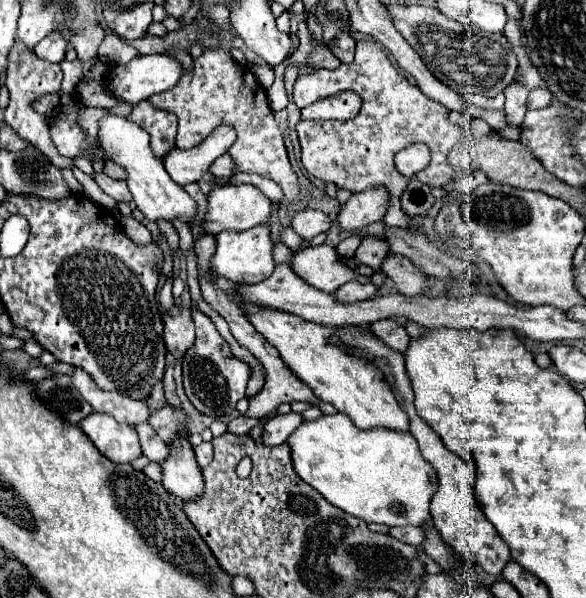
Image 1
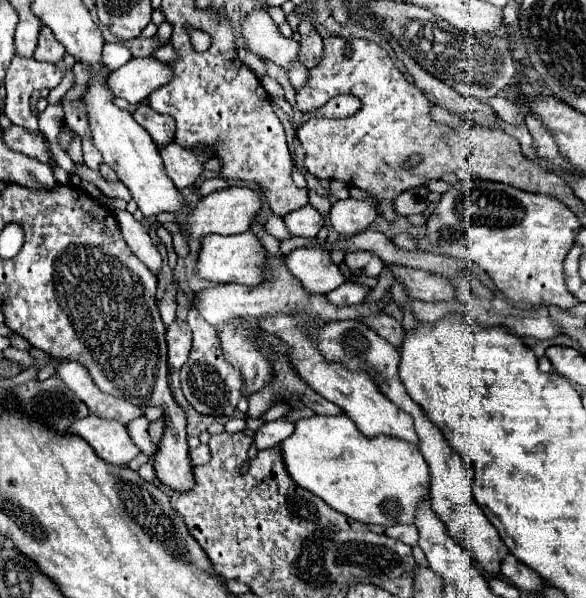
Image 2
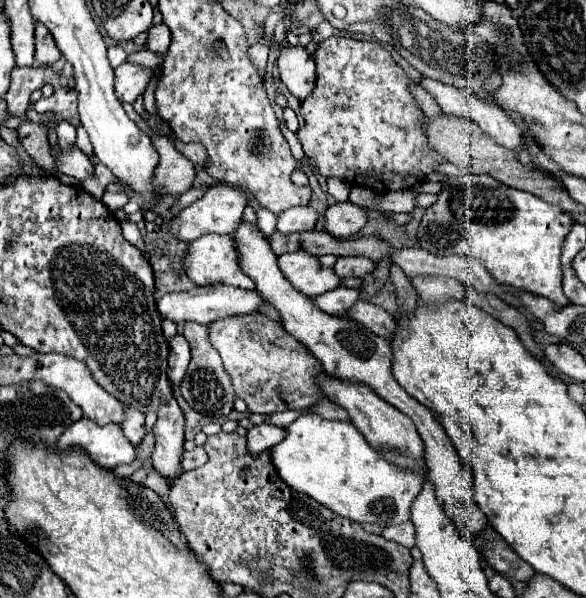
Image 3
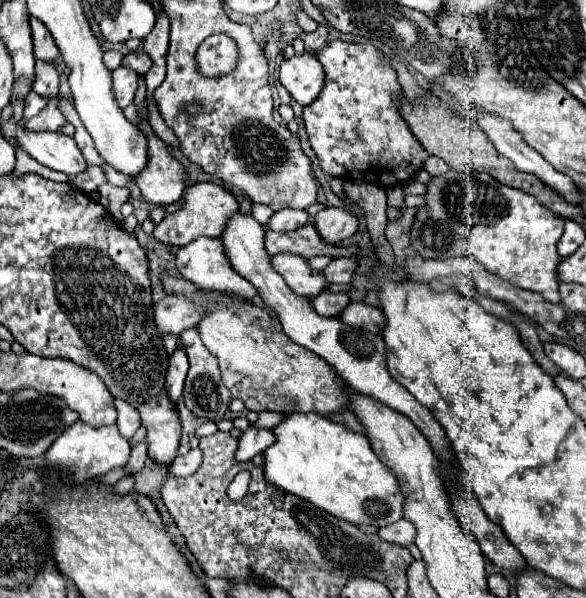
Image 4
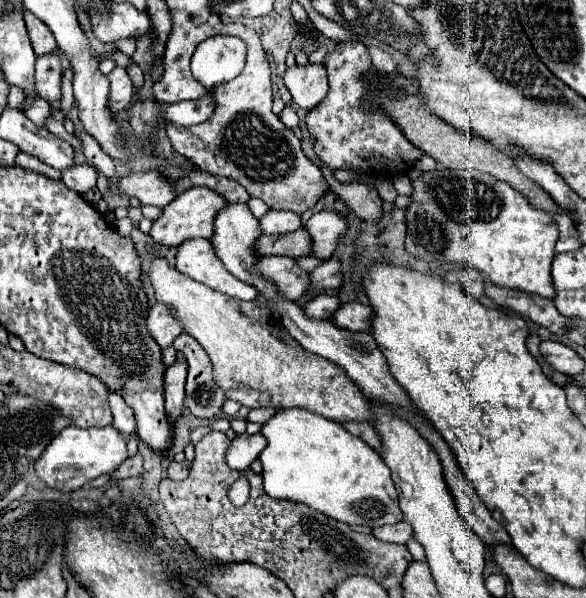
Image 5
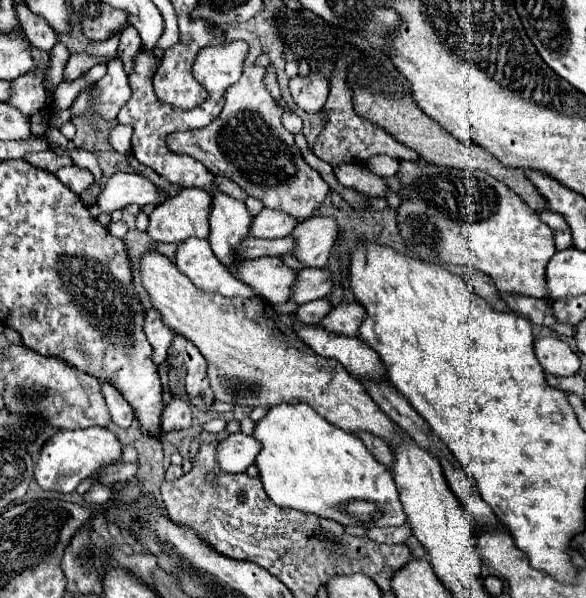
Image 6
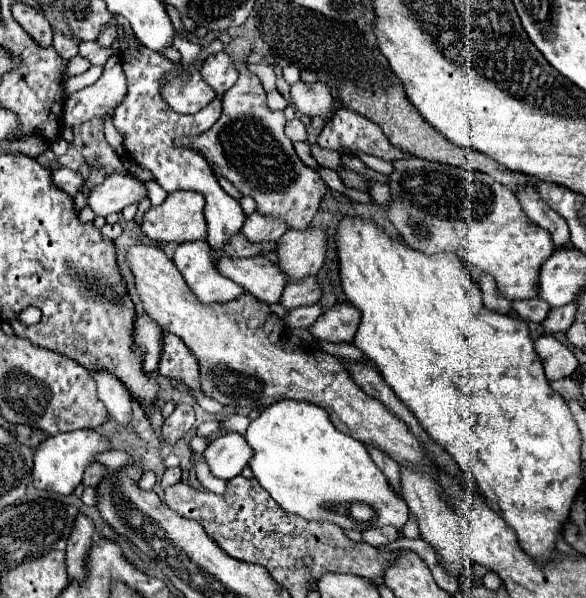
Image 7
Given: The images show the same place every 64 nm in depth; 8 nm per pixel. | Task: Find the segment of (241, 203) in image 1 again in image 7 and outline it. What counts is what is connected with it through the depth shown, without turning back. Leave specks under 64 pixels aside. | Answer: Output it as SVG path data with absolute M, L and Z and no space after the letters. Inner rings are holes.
M178 190L168 194L168 198L164 200L164 204L160 206L152 206L146 214L144 214L144 224L142 224L142 232L154 240L154 242L192 242L192 240L204 240L206 238L206 220L204 220L204 196L200 192L186 192L186 190Z

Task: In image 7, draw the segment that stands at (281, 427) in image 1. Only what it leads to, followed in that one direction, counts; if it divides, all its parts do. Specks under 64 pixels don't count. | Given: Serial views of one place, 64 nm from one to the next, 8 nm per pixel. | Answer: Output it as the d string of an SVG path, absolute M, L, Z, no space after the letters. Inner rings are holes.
M230 432L224 436L218 436L204 452L206 464L212 468L212 474L218 478L232 478L238 476L252 458L254 450L248 446L246 438L238 432Z

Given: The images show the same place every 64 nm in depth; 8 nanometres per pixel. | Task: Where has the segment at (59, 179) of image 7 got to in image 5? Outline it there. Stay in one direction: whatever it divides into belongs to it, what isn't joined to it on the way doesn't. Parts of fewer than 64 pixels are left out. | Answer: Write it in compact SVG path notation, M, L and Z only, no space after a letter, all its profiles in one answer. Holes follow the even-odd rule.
M82 164L70 168L68 172L62 172L62 182L78 194L86 194L90 188L94 188L96 180L98 180L98 170L90 164Z

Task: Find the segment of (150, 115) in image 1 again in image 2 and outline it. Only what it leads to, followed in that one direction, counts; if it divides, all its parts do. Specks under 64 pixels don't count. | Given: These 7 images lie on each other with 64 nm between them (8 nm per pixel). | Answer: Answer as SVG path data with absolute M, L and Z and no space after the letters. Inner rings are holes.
M140 104L132 116L134 116L134 120L136 120L138 124L142 124L142 128L148 130L148 134L152 136L152 140L154 140L154 144L156 144L158 148L164 148L166 144L174 142L176 122L174 122L172 116L158 114L158 112L152 110L148 104Z

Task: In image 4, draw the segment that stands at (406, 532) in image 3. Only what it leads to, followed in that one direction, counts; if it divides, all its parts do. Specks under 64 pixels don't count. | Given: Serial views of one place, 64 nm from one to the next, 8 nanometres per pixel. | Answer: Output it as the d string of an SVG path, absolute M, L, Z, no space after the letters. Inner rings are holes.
M398 520L394 524L388 524L384 528L380 528L378 536L386 542L392 542L392 544L400 544L400 546L410 546L414 542L414 536L416 536L416 528L412 522L408 520Z

